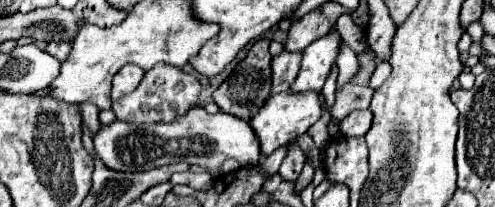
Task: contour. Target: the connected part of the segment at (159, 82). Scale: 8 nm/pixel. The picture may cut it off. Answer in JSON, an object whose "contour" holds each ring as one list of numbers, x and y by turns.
{"contour":[[158,63,152,71,146,73,144,83,140,83,140,89,132,91,132,95,126,95,124,99,118,99,112,103,112,111,118,119,124,119,128,123,156,123,156,121,168,121,176,115,184,115,188,107,194,107,200,95,200,83,194,75,184,73,178,67,168,67,164,63]]}

